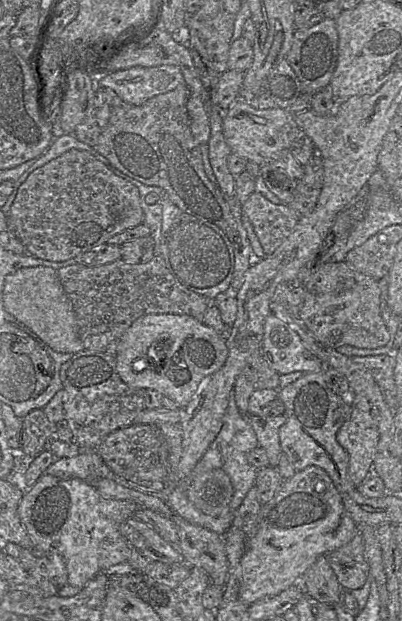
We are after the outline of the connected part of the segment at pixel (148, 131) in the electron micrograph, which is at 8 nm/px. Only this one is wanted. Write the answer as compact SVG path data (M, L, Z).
M180 85L167 93L156 95L142 105L132 105L124 102L112 89L100 86L95 92L91 105L83 121L77 125L73 135L83 143L88 144L108 159L112 166L120 172L145 185L163 188L170 200L182 211L196 217L203 217L220 227L229 238L234 249L234 271L228 291L236 293L241 288L247 270L254 263L252 248L247 238L246 230L238 232L237 223L225 201L217 182L211 181L206 175L201 144L194 138L190 129L190 119L186 107L191 92L186 86Z

